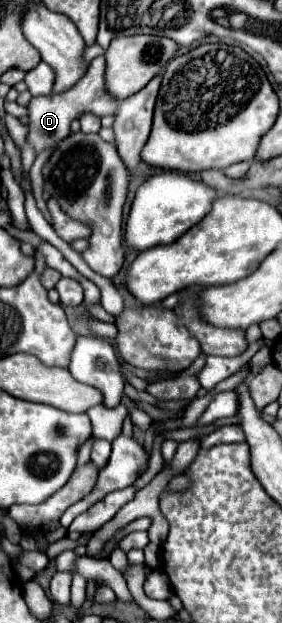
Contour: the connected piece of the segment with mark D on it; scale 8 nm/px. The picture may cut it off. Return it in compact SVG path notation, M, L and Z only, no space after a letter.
M97 56L85 76L67 92L53 92L49 96L37 96L31 98L27 110L29 110L29 134L27 134L27 142L33 146L33 150L39 154L45 148L53 148L57 142L61 142L63 138L71 133L71 122L77 120L83 112L91 112L95 116L105 116L105 114L113 114L117 108L117 102L105 92L105 82L103 82L103 70L105 70L105 58Z

